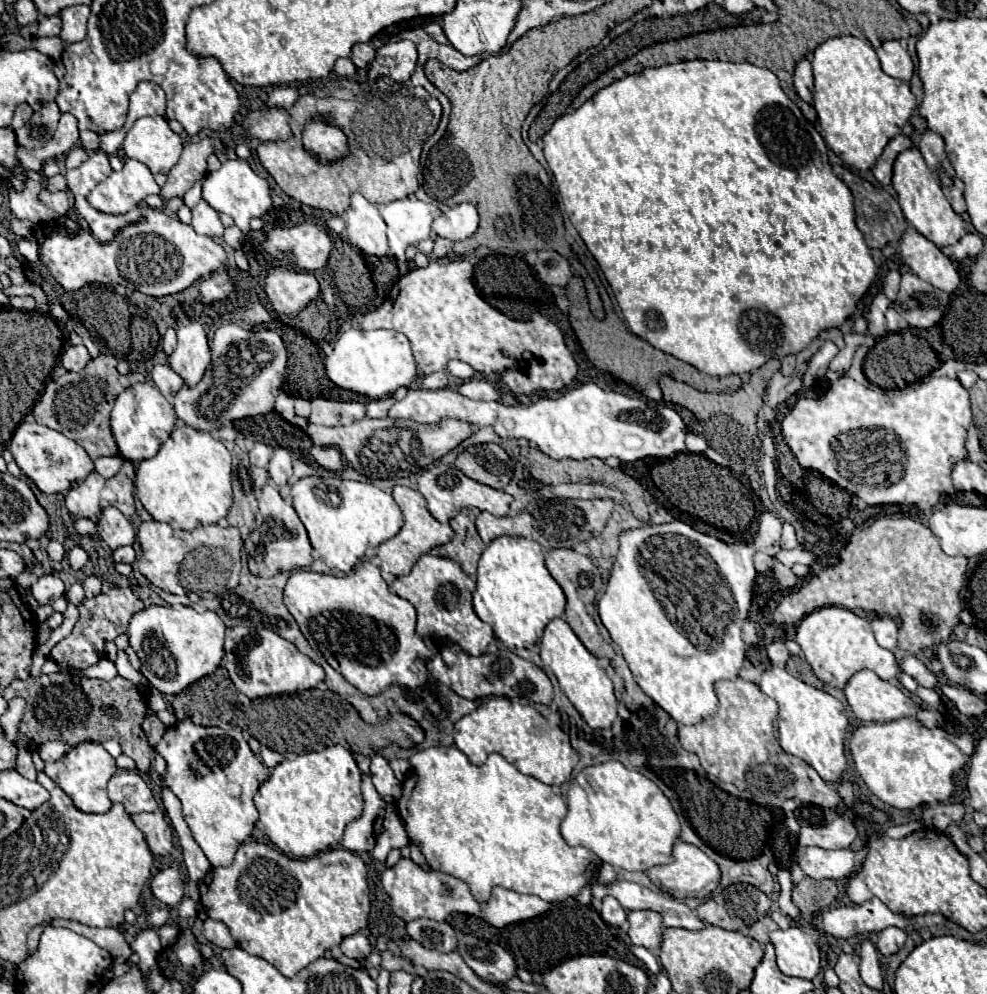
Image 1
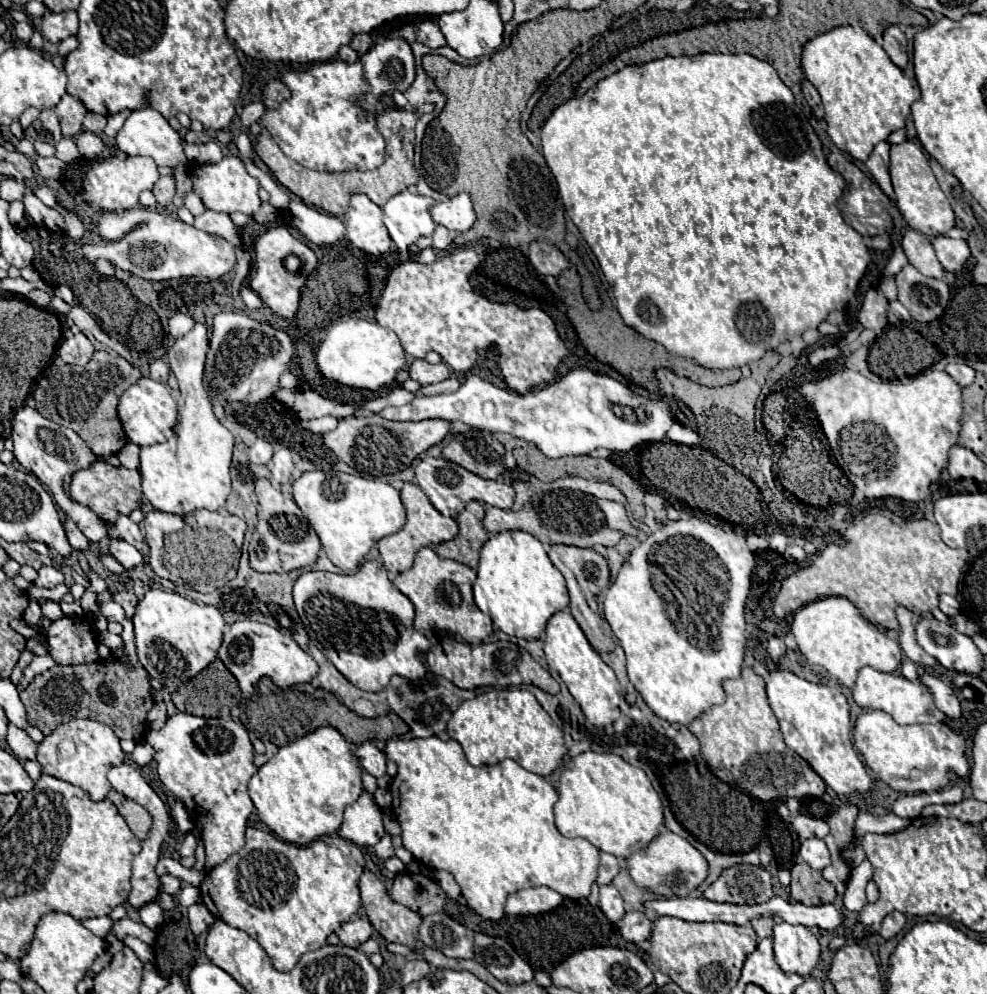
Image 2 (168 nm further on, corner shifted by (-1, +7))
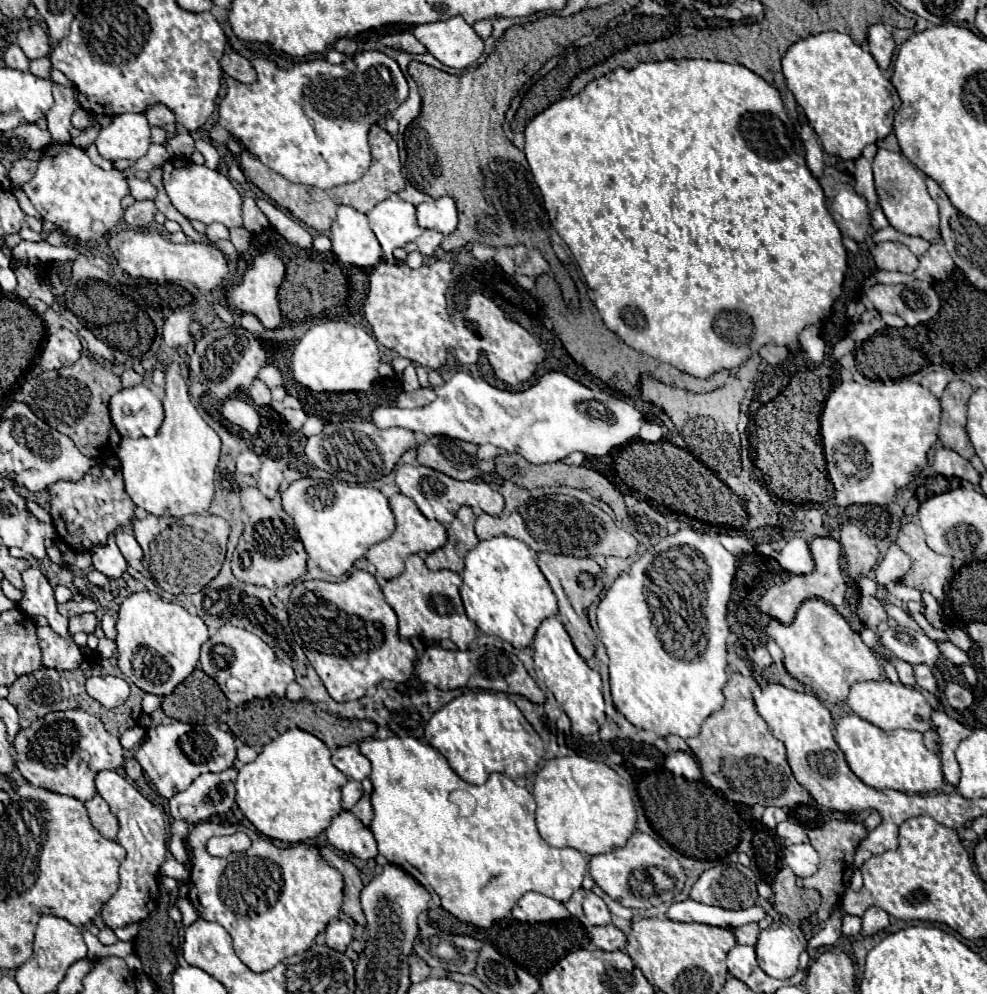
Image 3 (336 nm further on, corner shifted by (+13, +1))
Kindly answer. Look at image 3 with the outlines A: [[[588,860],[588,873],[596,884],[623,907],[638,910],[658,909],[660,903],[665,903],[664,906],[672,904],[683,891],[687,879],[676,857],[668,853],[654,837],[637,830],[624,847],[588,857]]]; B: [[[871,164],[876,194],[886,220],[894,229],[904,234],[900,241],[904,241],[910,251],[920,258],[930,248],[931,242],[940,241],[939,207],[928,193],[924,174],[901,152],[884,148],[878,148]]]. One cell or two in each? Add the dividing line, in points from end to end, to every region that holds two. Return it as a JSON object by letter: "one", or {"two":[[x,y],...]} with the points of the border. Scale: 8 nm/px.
{"A":"one","B":{"two":[[904,235],[920,236],[930,242]]}}

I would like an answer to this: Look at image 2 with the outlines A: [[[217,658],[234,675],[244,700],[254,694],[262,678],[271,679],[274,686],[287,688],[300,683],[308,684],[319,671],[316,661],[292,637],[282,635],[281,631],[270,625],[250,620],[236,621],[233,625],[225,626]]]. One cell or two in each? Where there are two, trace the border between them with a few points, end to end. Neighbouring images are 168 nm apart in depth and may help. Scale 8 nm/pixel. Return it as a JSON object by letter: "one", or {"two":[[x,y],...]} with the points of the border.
{"A":"one"}

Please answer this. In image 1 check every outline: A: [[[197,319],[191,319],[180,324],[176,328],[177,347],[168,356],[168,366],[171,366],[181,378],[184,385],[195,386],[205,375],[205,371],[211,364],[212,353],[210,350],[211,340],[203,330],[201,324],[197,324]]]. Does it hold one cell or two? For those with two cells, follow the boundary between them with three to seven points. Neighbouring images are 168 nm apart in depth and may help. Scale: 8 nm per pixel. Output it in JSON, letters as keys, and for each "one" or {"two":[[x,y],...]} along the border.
{"A":"one"}

